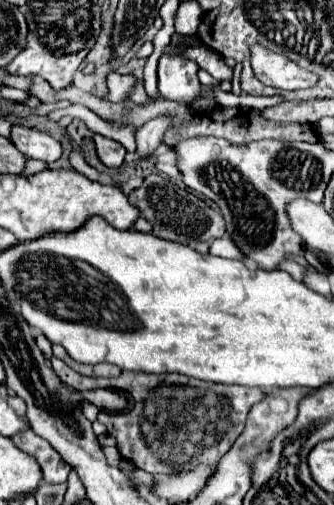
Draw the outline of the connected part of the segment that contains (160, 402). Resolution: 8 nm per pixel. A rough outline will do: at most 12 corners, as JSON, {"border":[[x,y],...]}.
{"border":[[181,374],[91,378],[131,412],[99,412],[123,460],[149,474],[213,464],[261,388]]}

